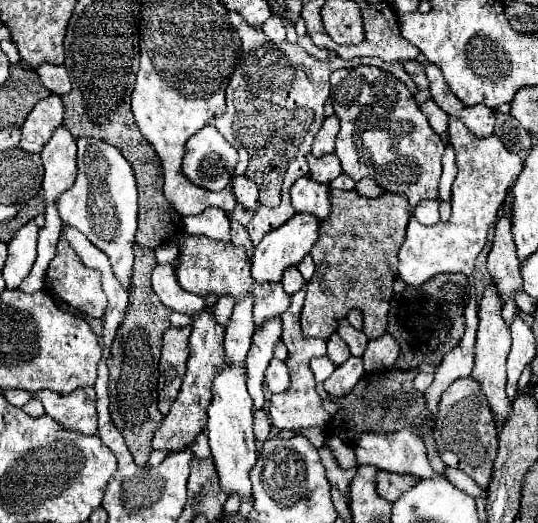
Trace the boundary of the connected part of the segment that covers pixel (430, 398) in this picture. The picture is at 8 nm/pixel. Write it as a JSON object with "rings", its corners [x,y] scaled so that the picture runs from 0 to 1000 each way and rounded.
{"rings":[[[875,564],[872,583],[864,587],[864,610],[868,610],[864,641],[861,641],[857,656],[853,656],[842,671],[835,671],[835,675],[831,675],[831,683],[823,683],[820,698],[812,702],[812,713],[809,713],[809,728],[805,728],[805,736],[790,748],[794,778],[797,778],[797,786],[805,790],[805,801],[809,801],[809,790],[812,790],[812,767],[816,767],[820,751],[823,751],[823,748],[827,748],[827,744],[846,728],[846,725],[853,725],[853,721],[868,721],[868,717],[875,717],[875,709],[879,709],[879,686],[883,686],[883,637],[887,637],[887,621],[890,621],[887,587],[890,587],[890,576],[887,576],[887,568],[883,568],[883,564]]]}

